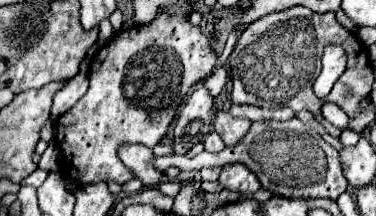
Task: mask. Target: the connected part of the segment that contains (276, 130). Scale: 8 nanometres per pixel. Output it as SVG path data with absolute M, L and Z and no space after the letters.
M297 118L287 122L277 120L257 120L251 124L249 132L235 146L225 146L221 152L201 152L189 159L185 155L172 154L156 156L154 166L160 172L170 167L183 170L201 170L205 166L223 166L231 162L243 162L251 172L257 174L263 188L285 196L285 198L331 198L337 200L339 194L347 190L347 180L339 164L339 152L329 146L321 134L303 124Z

